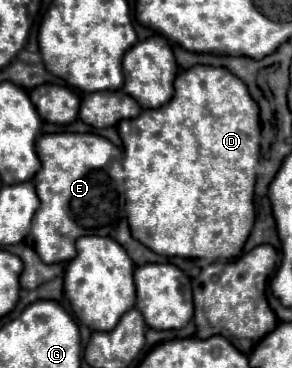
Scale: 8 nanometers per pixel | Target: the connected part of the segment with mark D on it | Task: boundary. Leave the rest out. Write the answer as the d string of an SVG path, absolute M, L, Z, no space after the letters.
M192 66L176 76L174 90L176 94L168 104L156 110L142 110L136 120L122 120L118 124L123 144L120 164L124 172L122 218L118 221L128 218L132 236L162 256L236 258L242 254L254 226L254 168L260 158L258 104L252 100L246 84L228 68Z

